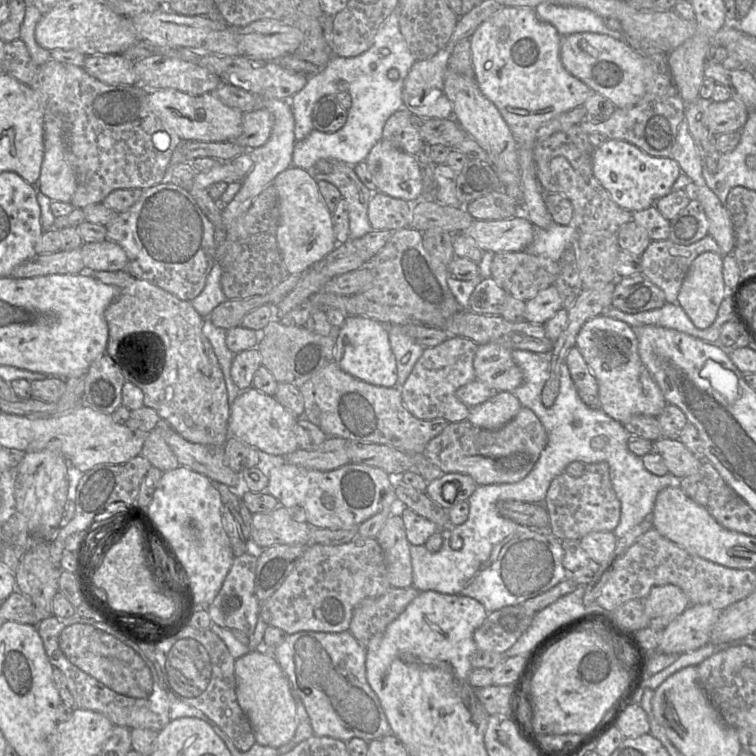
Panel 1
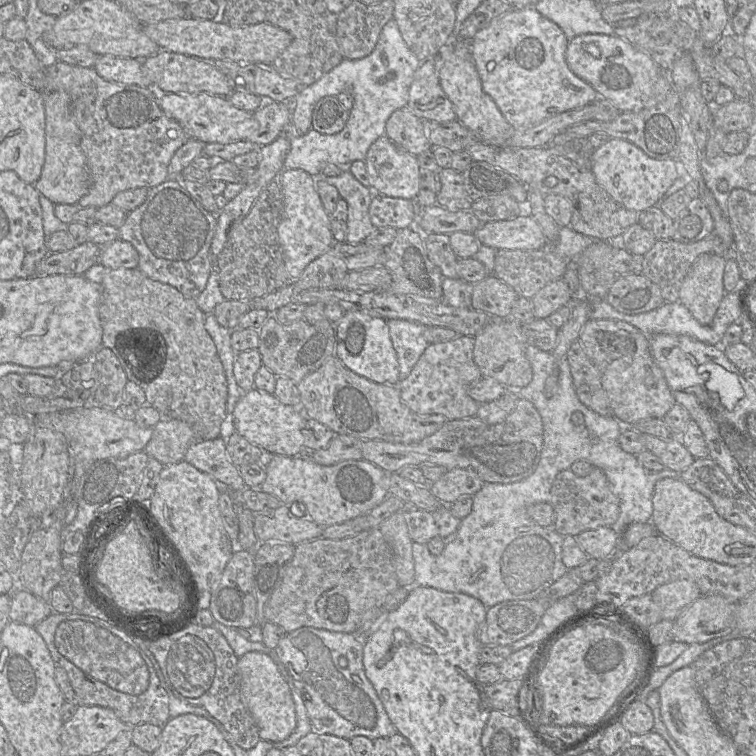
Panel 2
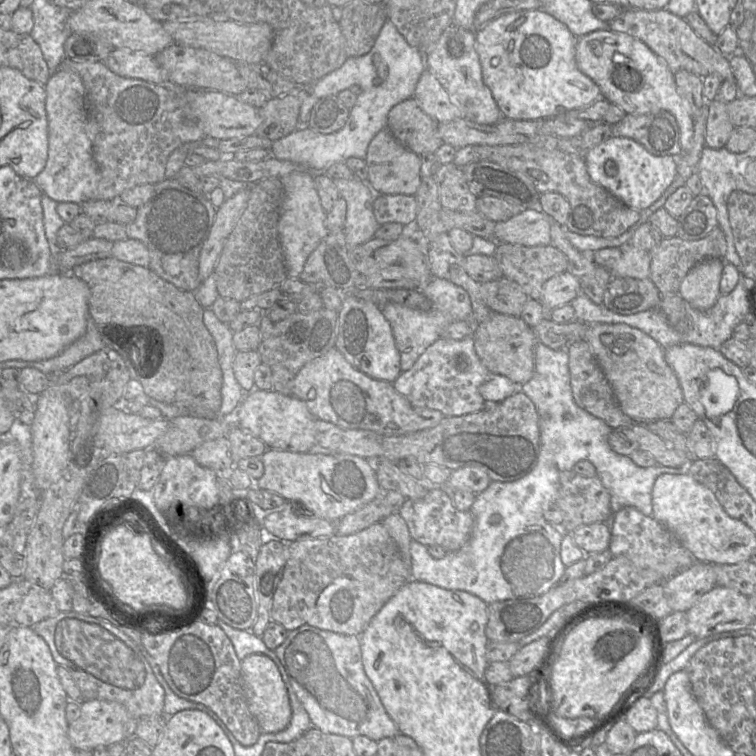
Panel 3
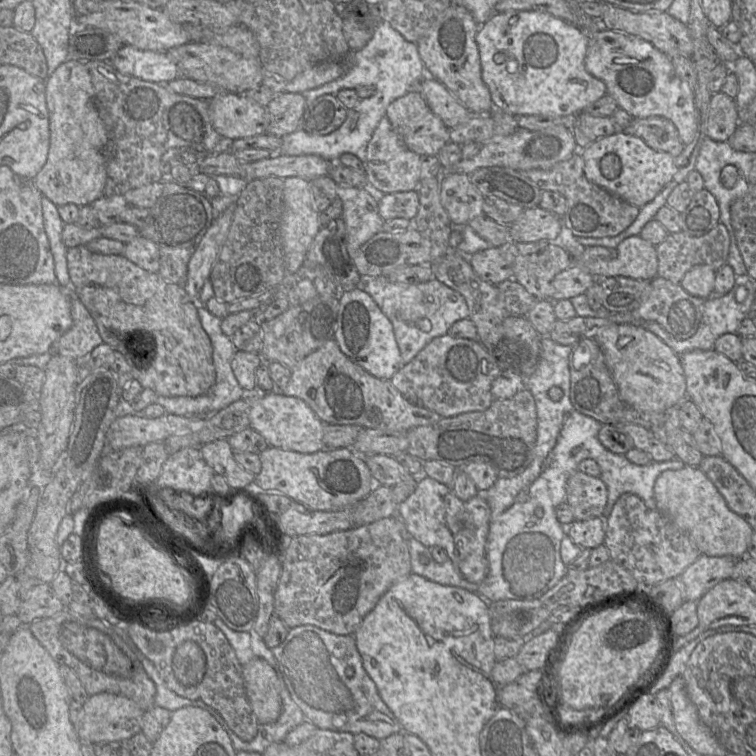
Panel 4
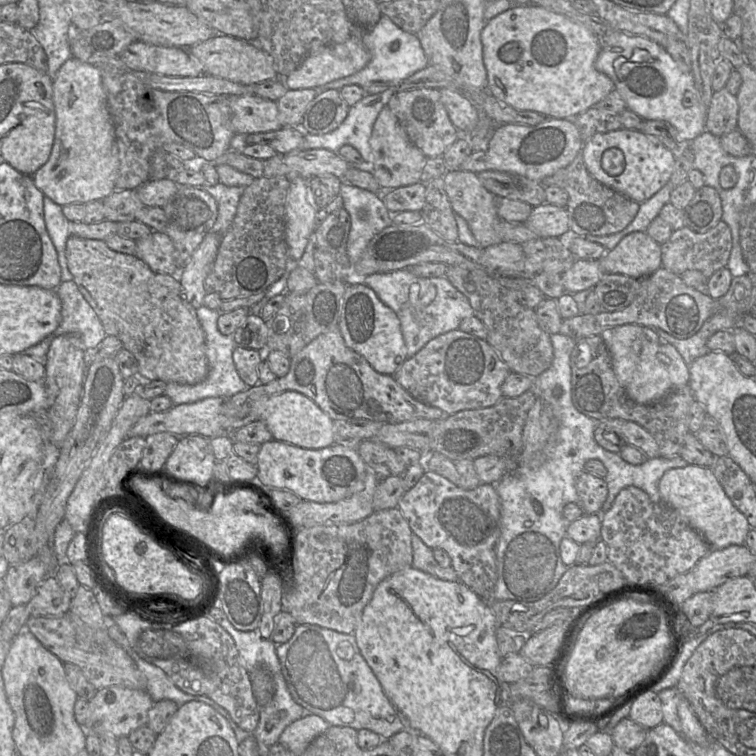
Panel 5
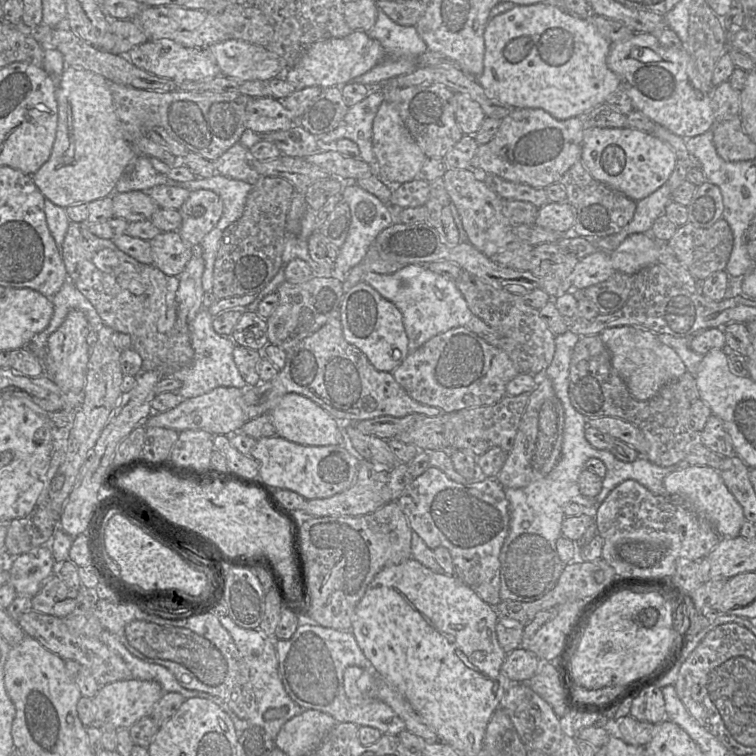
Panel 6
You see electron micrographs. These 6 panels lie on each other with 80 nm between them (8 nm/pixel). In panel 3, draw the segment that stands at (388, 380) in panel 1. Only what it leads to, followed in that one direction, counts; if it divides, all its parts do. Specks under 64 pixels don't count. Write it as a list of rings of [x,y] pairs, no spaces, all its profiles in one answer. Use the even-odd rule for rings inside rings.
[[[343,297],[338,313],[338,335],[335,347],[357,370],[376,380],[393,383],[401,371],[400,353],[396,347],[391,325],[382,309],[357,297]]]

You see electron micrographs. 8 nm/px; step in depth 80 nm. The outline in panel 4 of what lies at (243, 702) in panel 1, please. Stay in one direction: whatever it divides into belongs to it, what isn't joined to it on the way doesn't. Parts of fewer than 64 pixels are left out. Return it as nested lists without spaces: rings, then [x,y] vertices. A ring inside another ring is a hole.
[[[254,658],[242,669],[246,695],[260,724],[276,721],[282,712],[279,680],[274,668],[262,658]]]

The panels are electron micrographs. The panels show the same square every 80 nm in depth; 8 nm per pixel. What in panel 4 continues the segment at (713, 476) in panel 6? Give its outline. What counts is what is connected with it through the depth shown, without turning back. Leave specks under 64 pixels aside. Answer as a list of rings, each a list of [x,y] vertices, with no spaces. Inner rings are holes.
[[[685,465],[680,470],[663,471],[655,481],[654,498],[657,510],[689,537],[701,555],[736,559],[747,556],[754,530],[728,507],[724,497],[699,467]]]

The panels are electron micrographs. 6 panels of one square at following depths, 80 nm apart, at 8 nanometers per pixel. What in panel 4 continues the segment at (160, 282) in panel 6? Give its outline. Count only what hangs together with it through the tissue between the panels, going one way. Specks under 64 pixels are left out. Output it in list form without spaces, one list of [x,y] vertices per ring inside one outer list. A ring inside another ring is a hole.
[[[78,245],[67,249],[68,273],[71,279],[72,293],[75,293],[84,303],[98,327],[103,342],[114,350],[121,352],[131,367],[133,378],[137,379],[143,388],[150,388],[157,395],[162,396],[190,396],[195,397],[206,394],[215,384],[216,371],[213,363],[213,349],[211,340],[201,325],[198,315],[198,303],[193,302],[182,285],[166,281],[158,272],[149,272],[128,260],[121,254],[105,255],[91,252],[86,245]]]

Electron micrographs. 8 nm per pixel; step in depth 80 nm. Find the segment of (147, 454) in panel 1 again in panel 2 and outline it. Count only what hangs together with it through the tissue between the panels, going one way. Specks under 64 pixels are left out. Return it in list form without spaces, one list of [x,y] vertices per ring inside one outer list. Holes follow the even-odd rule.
[[[163,418],[153,427],[151,439],[143,451],[163,465],[170,465],[184,460],[187,449],[196,442],[197,436],[189,424],[180,419]]]

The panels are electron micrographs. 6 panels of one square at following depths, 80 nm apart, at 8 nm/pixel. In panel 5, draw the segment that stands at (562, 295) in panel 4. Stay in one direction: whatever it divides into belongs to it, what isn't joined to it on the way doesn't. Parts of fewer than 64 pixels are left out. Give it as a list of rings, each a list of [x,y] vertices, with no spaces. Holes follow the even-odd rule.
[[[576,259],[562,276],[562,283],[567,293],[574,294],[593,289],[604,275],[599,260]]]

